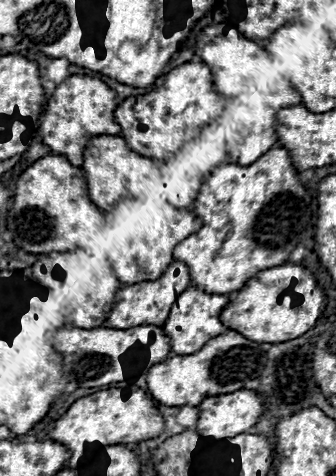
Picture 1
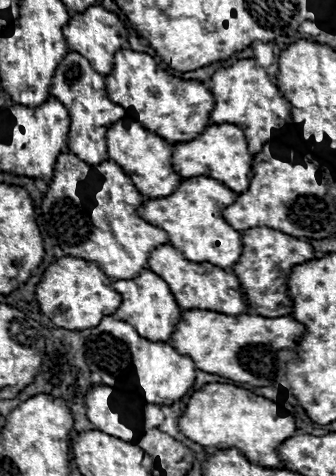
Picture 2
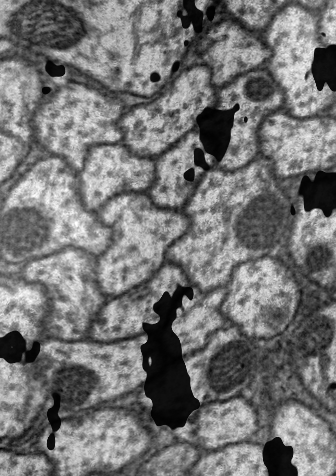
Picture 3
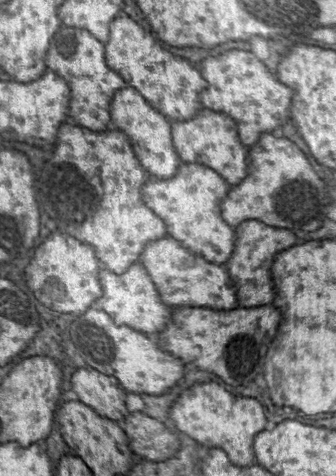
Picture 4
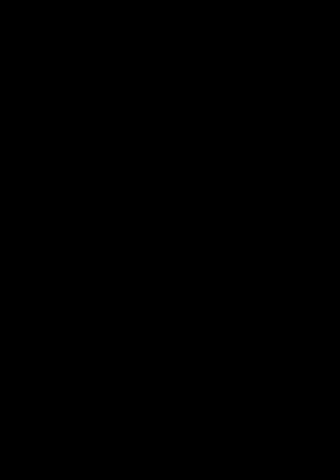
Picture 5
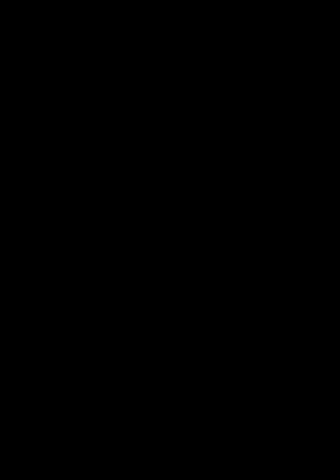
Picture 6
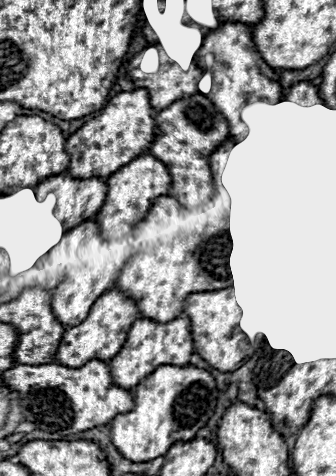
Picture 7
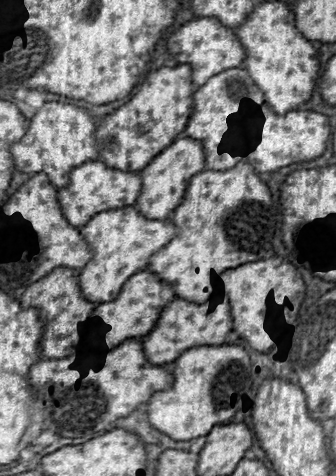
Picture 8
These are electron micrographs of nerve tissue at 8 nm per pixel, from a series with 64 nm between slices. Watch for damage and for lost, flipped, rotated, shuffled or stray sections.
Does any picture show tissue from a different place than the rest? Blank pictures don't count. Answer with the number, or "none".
none

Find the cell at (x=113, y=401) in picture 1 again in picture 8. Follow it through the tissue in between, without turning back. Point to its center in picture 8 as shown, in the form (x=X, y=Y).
(x=89, y=474)

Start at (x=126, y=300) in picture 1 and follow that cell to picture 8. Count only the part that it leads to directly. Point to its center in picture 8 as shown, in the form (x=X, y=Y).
(x=131, y=316)

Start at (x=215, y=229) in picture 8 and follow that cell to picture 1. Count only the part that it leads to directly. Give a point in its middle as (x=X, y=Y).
(x=254, y=218)

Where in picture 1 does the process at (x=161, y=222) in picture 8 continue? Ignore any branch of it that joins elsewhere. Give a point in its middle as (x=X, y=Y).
(x=152, y=225)

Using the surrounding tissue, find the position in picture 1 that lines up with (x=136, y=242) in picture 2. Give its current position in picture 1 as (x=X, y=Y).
(x=197, y=257)

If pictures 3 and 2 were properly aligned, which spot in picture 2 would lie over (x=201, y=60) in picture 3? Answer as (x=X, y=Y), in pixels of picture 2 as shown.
(x=127, y=44)

